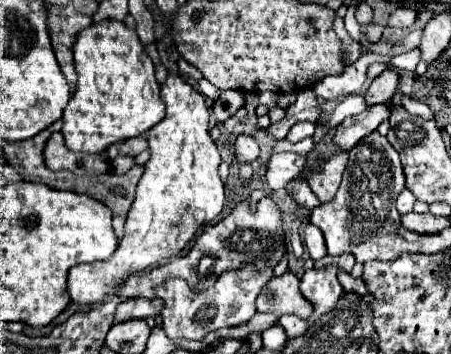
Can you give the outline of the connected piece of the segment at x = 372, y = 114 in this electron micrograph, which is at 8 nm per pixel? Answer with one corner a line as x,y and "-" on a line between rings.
387,104
369,106
363,114
351,116
341,126
337,126
337,134
333,138
333,144
339,150
353,148
355,144
359,144
359,140
363,140
365,136
369,136
371,132
375,132
379,128
379,124
389,118
389,114
391,112
389,112

